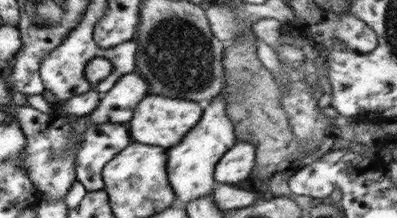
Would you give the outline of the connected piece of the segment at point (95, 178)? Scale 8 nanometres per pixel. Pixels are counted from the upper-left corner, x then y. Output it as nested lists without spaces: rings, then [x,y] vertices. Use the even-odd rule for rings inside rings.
[[[92,123],[75,153],[75,172],[87,191],[104,189],[102,170],[115,155],[130,146],[130,135],[122,123]]]

